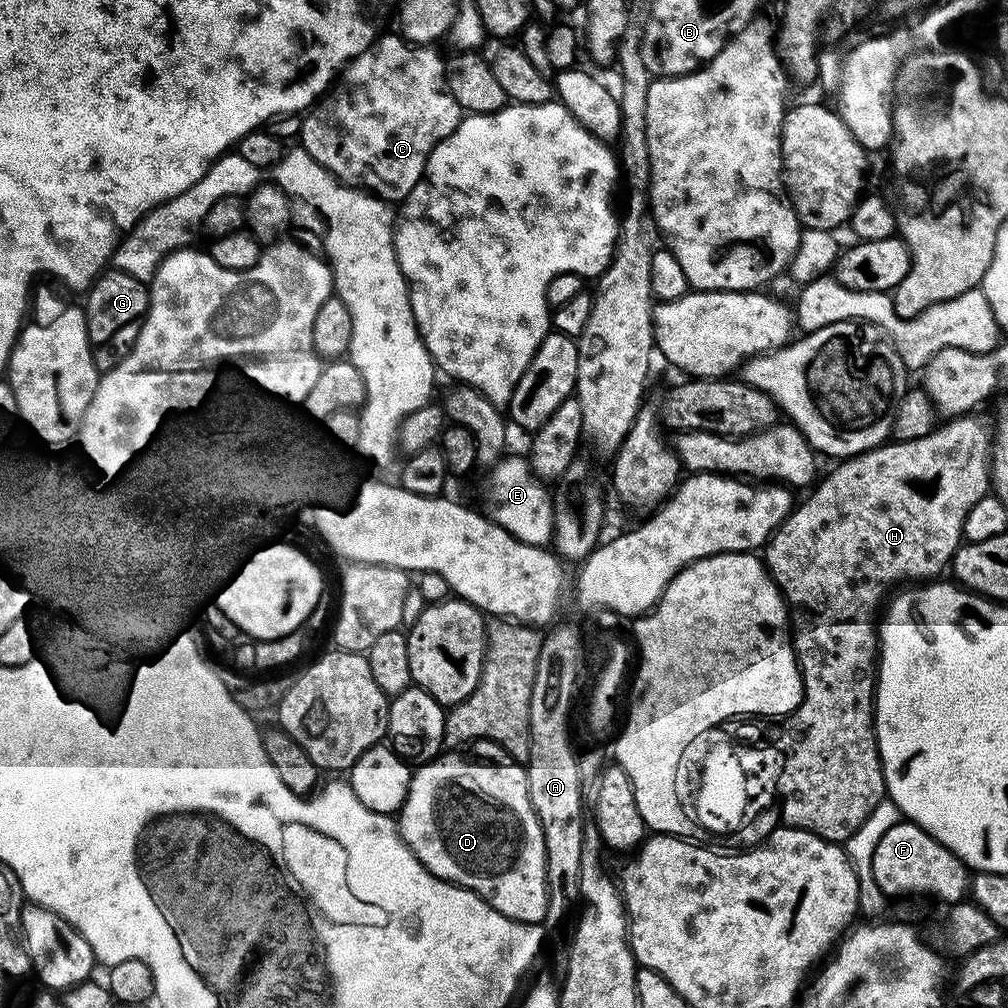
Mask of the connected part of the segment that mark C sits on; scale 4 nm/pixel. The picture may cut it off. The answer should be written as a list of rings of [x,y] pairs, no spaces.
[[[381,35],[372,47],[362,54],[358,54],[344,67],[339,79],[333,83],[325,95],[316,101],[311,111],[303,117],[298,144],[299,147],[306,150],[306,154],[310,154],[310,158],[314,158],[314,162],[321,164],[341,184],[346,184],[350,188],[367,190],[389,202],[403,202],[407,200],[408,195],[414,190],[414,186],[418,186],[418,182],[424,177],[426,162],[430,158],[434,146],[438,146],[438,142],[442,142],[447,136],[454,134],[454,130],[459,126],[462,119],[462,109],[459,102],[454,98],[454,94],[448,88],[450,64],[449,61],[444,61],[443,54],[438,50],[439,47],[430,44],[412,44],[409,40],[405,40],[403,35],[395,35]]]

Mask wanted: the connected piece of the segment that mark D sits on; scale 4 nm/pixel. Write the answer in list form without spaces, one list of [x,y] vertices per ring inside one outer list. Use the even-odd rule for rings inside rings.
[[[452,756],[449,760],[437,758],[428,763],[419,765],[413,771],[412,781],[408,787],[408,793],[404,799],[404,805],[398,813],[398,829],[405,846],[413,852],[422,862],[427,872],[432,872],[440,880],[446,880],[449,884],[458,884],[461,888],[469,888],[475,896],[482,897],[491,908],[498,910],[506,918],[517,920],[523,924],[540,924],[548,909],[548,887],[546,886],[546,846],[542,826],[534,814],[534,806],[530,806],[530,794],[528,793],[528,773],[525,765],[520,762],[504,762],[508,764],[475,764],[474,761],[459,760]],[[432,800],[436,800],[436,824],[432,824]]]

